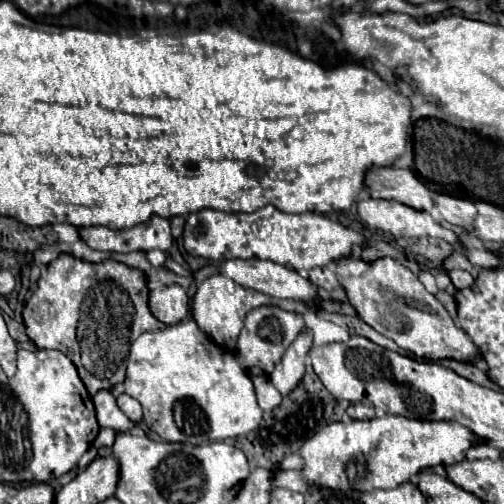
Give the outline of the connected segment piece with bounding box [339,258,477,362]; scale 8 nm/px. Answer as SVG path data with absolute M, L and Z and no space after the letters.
M379 258L375 262L345 260L339 264L339 282L347 292L349 304L357 310L361 320L375 332L391 338L399 348L427 360L459 360L475 362L477 348L463 332L449 312L431 296L423 284L401 262L393 258Z

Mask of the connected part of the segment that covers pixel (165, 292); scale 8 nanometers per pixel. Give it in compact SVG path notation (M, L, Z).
M171 284L151 292L149 308L163 324L177 324L189 316L189 298L179 284Z

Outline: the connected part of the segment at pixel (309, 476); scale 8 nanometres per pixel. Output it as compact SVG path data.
M383 414L371 420L351 420L351 422L335 422L323 424L315 428L315 436L305 439L307 442L299 448L299 454L305 460L305 468L301 470L305 482L309 486L323 486L333 490L377 490L377 488L397 488L407 482L411 476L435 468L439 464L451 466L455 462L465 460L465 450L473 444L481 442L467 428L449 420L415 420L405 416Z

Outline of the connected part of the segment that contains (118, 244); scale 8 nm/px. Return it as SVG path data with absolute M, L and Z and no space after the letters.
M151 216L147 224L137 224L127 230L111 230L105 226L81 228L81 238L89 248L103 252L147 252L153 248L167 252L174 243L171 222L161 216Z

